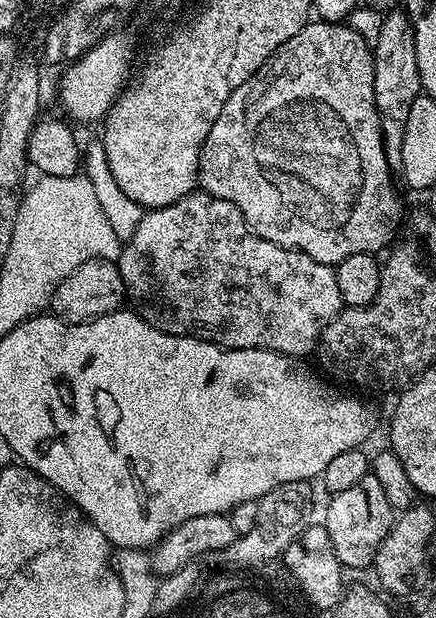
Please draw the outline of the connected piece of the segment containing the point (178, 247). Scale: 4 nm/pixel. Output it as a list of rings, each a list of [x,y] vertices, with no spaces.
[[[203,190],[194,191],[170,206],[145,211],[133,236],[129,240],[123,241],[118,263],[127,295],[136,303],[135,311],[143,320],[150,322],[150,326],[154,326],[166,334],[193,336],[199,340],[217,344],[219,348],[265,348],[271,352],[280,352],[283,356],[304,358],[307,352],[315,353],[316,345],[320,343],[322,330],[326,330],[326,326],[330,326],[330,322],[340,312],[340,309],[345,307],[342,294],[338,294],[338,278],[333,265],[323,264],[310,258],[304,252],[296,251],[295,248],[283,248],[262,238],[258,233],[252,231],[242,210],[238,210],[238,206],[234,206],[234,202],[226,202]]]

